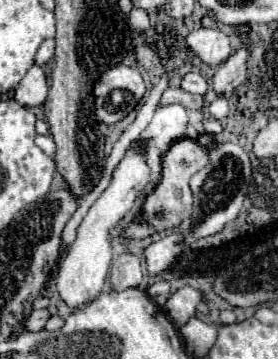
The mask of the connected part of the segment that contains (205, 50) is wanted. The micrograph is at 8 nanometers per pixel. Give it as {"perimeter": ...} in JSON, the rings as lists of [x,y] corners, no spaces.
{"perimeter":[[[197,28],[187,34],[185,38],[189,50],[201,58],[207,66],[219,66],[223,64],[231,54],[229,36],[223,30],[211,30],[211,28]]]}

